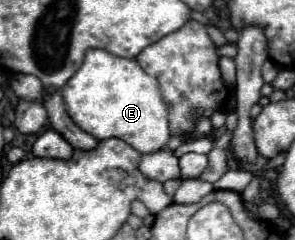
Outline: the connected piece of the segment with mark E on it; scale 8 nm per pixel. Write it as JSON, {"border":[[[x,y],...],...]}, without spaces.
{"border":[[[91,48],[85,54],[83,66],[63,86],[61,96],[71,120],[97,140],[121,138],[141,154],[167,148],[171,138],[167,124],[169,108],[163,102],[157,78],[149,76],[135,60]]]}

